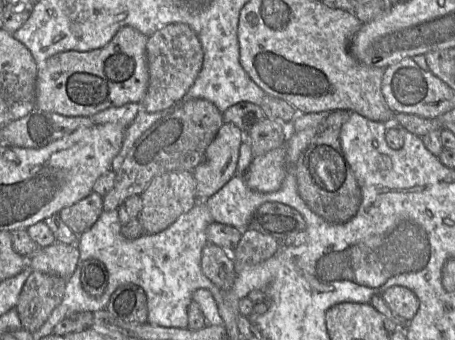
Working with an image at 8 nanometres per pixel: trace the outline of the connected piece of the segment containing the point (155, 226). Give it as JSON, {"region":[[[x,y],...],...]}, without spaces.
{"region":[[[168,172],[155,177],[140,195],[142,209],[139,220],[145,234],[157,234],[168,228],[177,218],[190,211],[196,202],[196,180],[192,172]]]}

